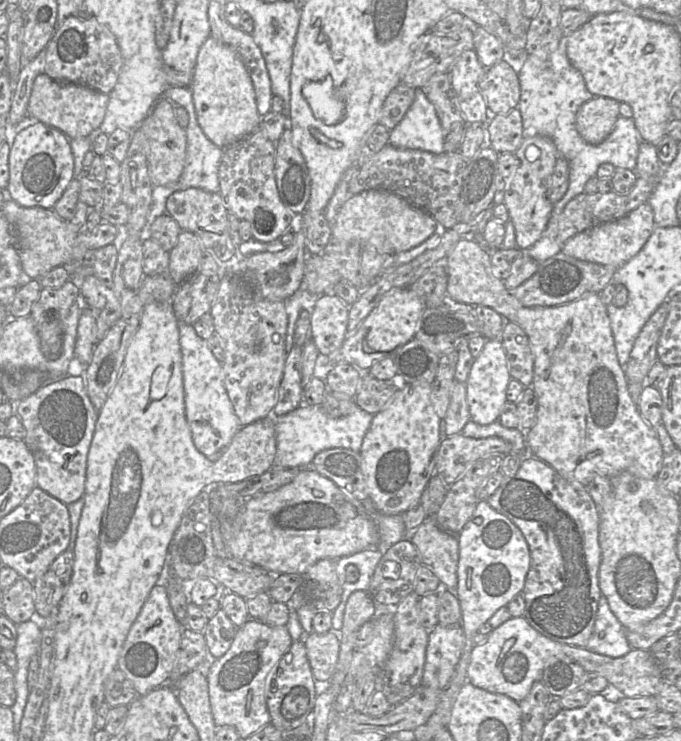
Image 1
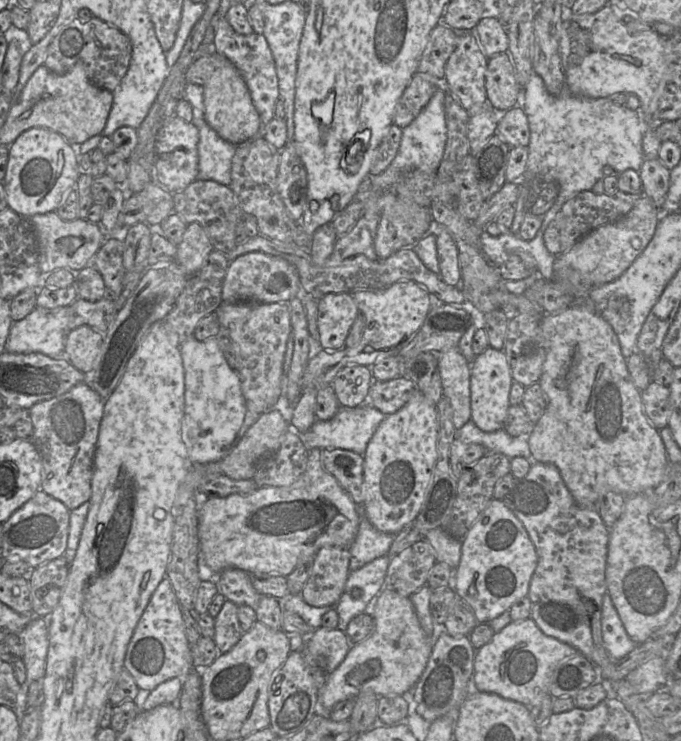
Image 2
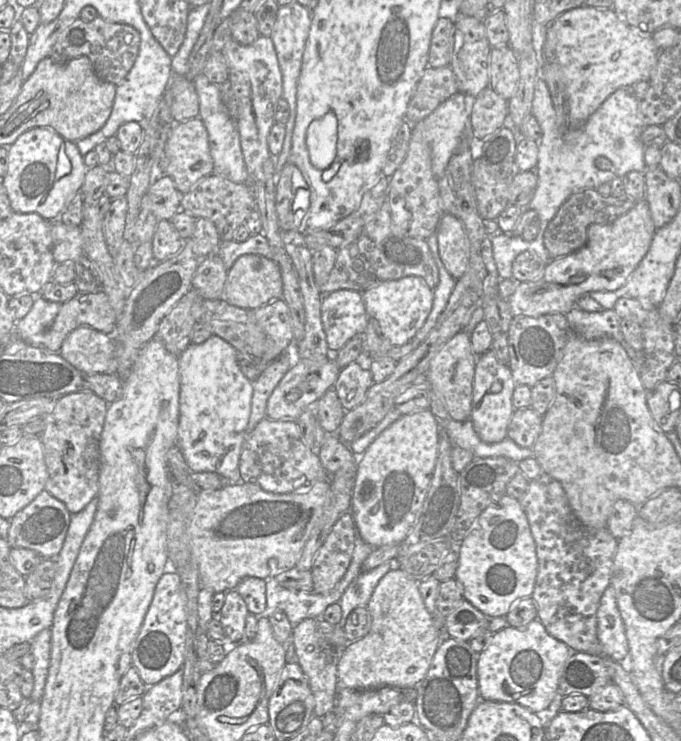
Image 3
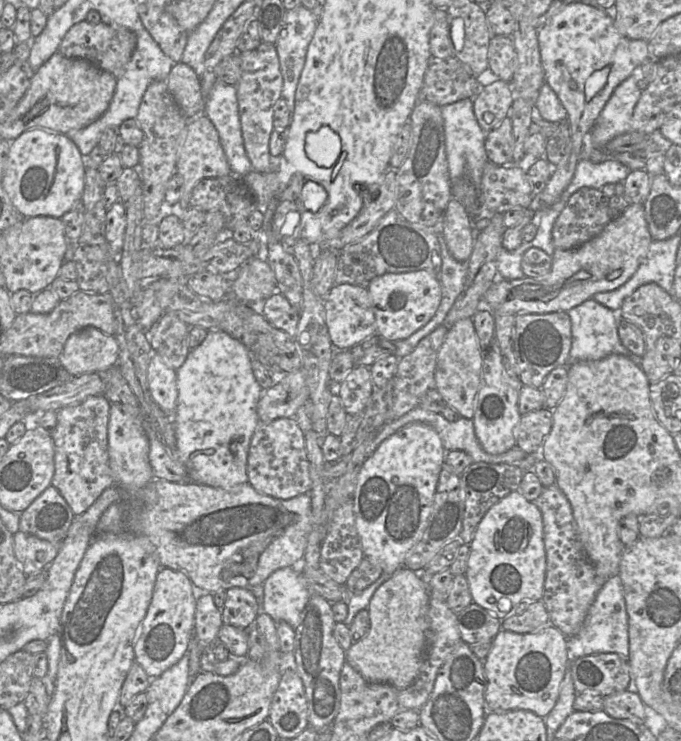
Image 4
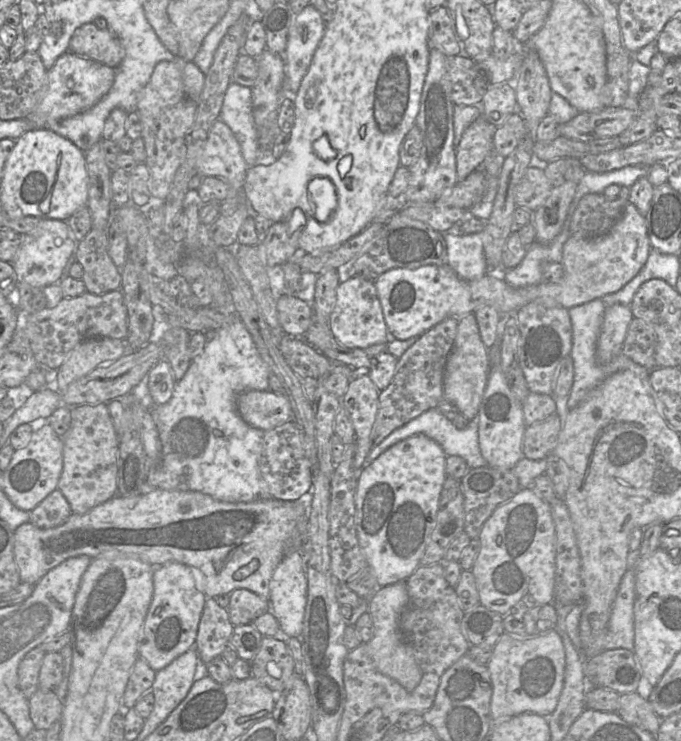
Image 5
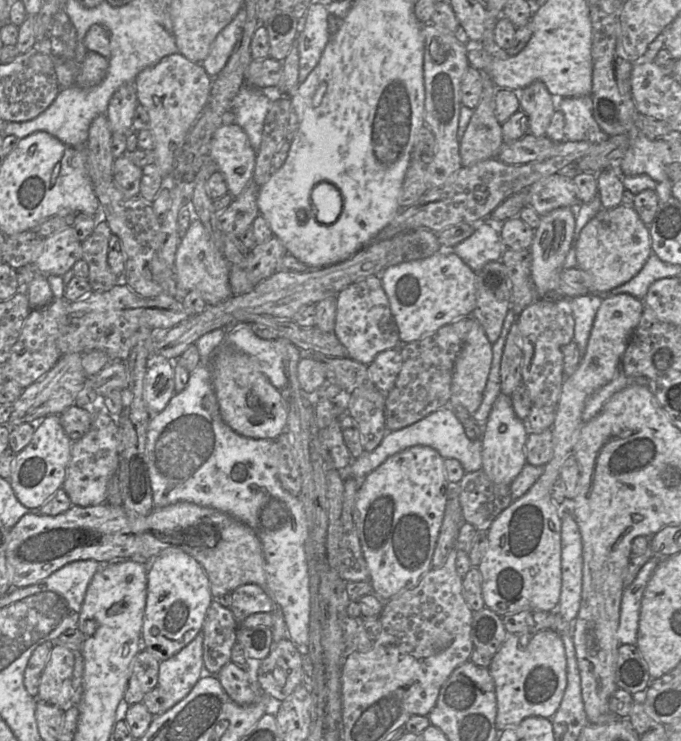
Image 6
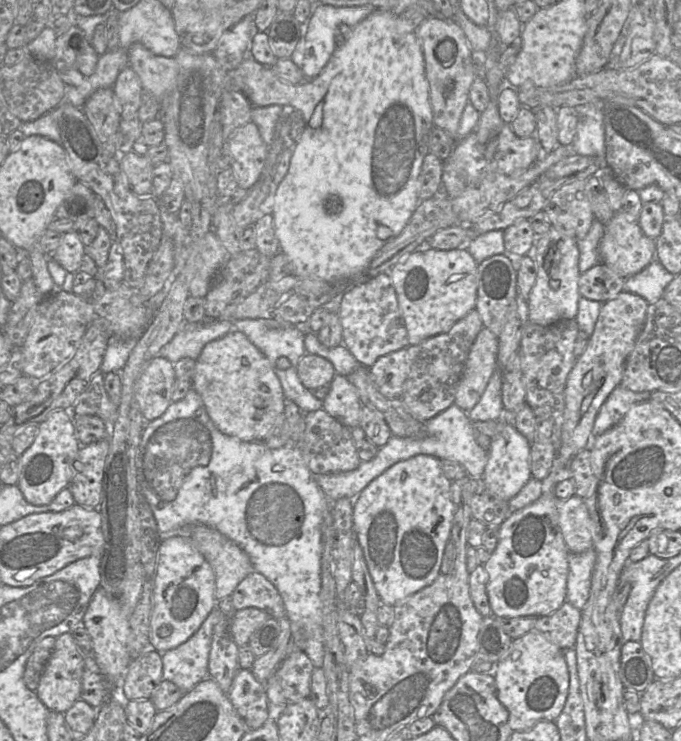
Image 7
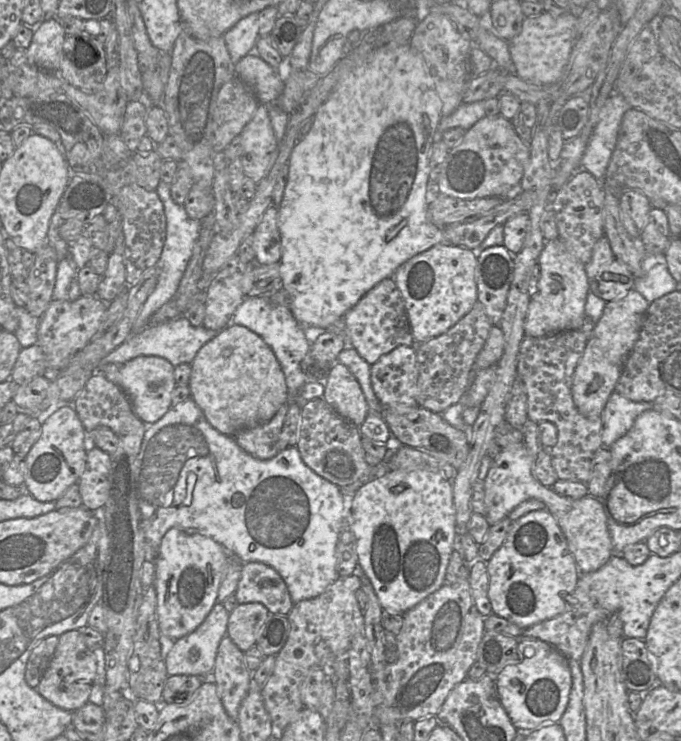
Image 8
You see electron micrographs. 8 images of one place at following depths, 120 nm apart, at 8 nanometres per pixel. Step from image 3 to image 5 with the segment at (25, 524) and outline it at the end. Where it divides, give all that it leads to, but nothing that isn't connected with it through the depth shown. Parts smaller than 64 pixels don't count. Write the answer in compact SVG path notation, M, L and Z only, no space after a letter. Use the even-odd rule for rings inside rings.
M55 489L30 511L29 522L42 529L54 528L62 525L71 514L67 499Z

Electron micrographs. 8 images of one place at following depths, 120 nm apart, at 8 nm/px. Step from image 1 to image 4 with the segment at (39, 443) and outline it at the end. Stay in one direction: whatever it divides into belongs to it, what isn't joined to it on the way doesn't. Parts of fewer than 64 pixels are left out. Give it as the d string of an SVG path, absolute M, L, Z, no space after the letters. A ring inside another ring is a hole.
M96 395L56 411L57 425L51 433L55 464L51 486L59 491L75 516L83 514L104 490L115 485L108 452L110 406L104 395Z

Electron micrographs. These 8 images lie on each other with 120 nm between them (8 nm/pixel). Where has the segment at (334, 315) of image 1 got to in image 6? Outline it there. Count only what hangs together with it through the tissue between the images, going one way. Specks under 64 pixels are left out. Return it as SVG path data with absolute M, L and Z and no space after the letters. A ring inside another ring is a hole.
M379 275L362 278L337 294L334 333L346 347L349 357L365 365L369 365L379 353L396 348L401 343Z

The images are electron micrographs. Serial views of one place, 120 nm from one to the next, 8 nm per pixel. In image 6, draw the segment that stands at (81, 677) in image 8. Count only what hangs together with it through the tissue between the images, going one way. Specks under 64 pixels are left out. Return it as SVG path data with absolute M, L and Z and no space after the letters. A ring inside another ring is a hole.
M54 644L41 674L37 699L64 711L70 707L74 665L74 652Z

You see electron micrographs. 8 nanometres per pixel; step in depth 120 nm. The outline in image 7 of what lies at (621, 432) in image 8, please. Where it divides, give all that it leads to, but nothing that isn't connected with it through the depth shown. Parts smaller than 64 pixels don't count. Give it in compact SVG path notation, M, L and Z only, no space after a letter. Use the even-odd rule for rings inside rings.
M616 387L601 406L592 430L592 438L602 435L618 424L634 404L651 399L650 392L633 392Z

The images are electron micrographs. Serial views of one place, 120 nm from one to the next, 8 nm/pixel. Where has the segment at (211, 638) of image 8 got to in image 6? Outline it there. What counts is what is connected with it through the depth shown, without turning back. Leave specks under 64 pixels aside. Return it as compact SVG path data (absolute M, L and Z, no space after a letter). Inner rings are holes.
M202 631L171 658L159 663L158 687L163 703L160 714L184 699L202 678L203 634Z

